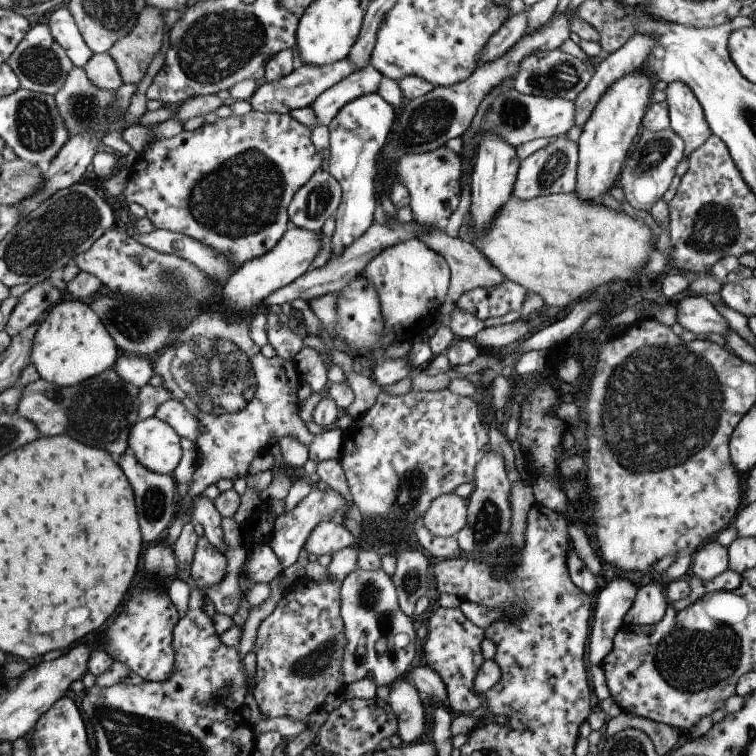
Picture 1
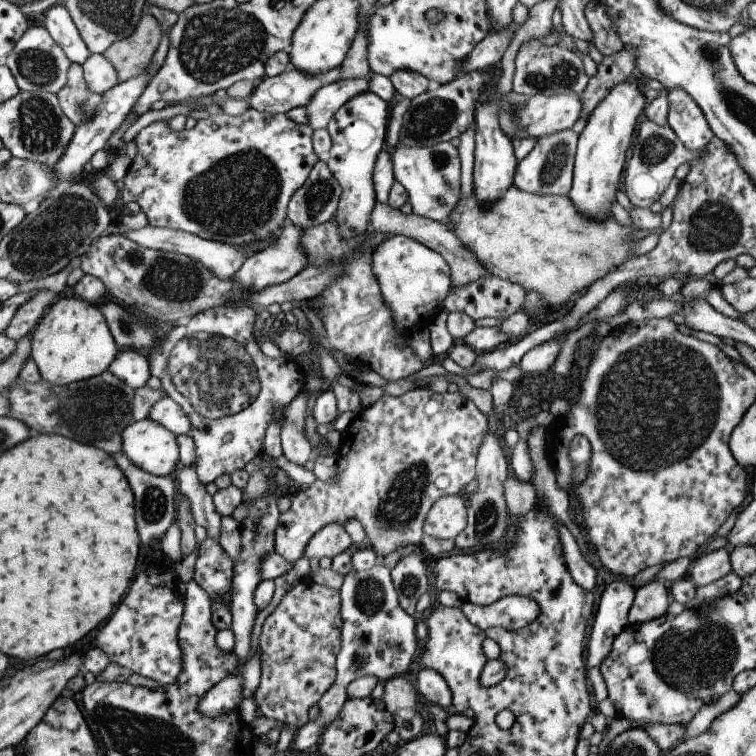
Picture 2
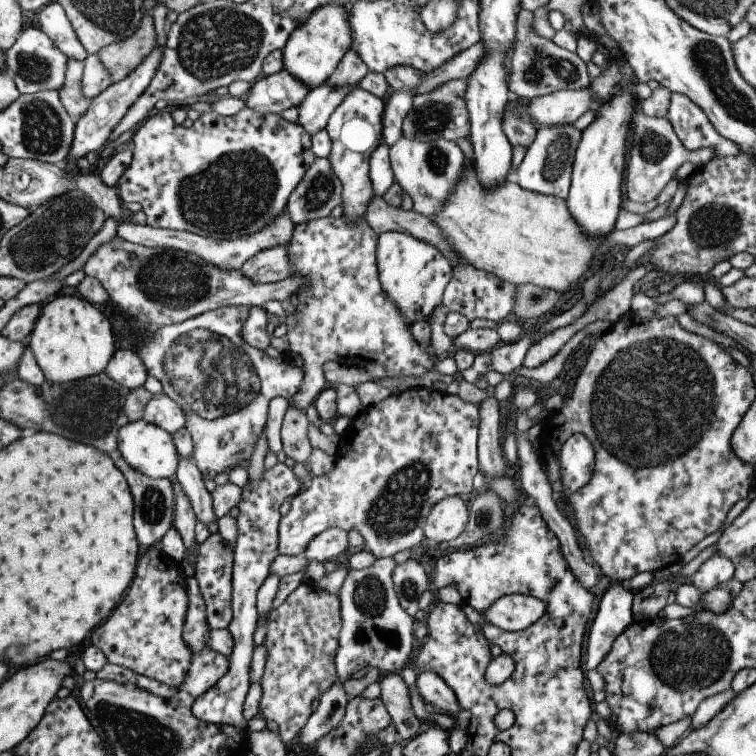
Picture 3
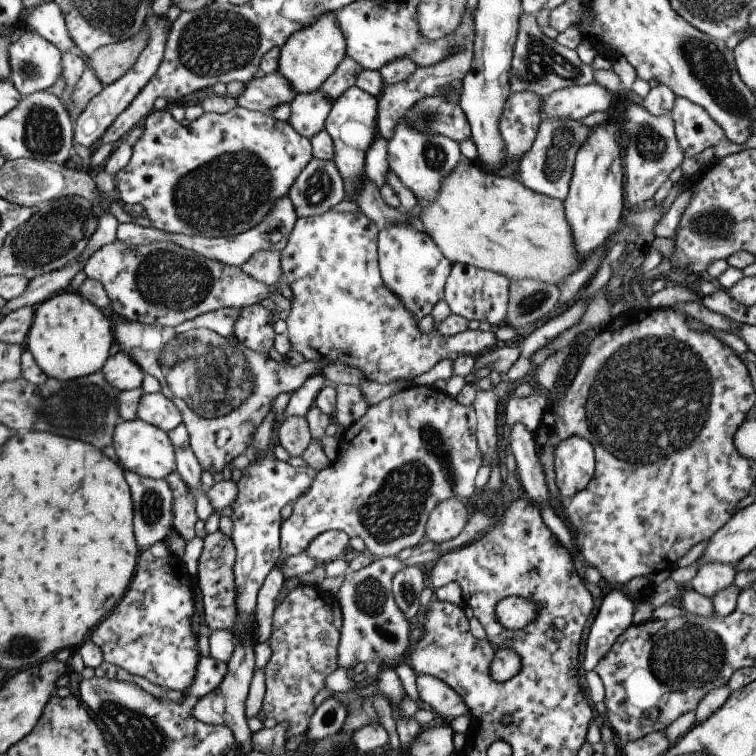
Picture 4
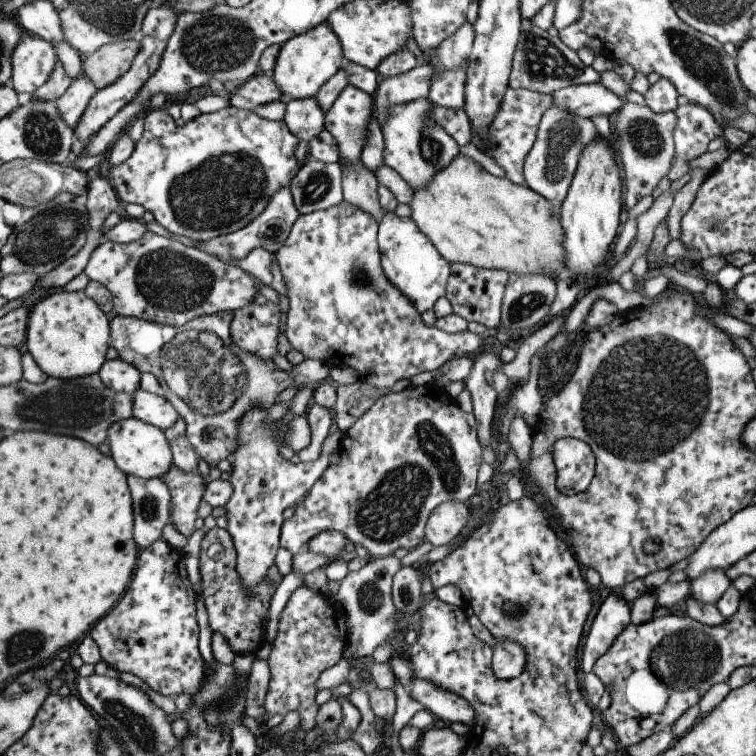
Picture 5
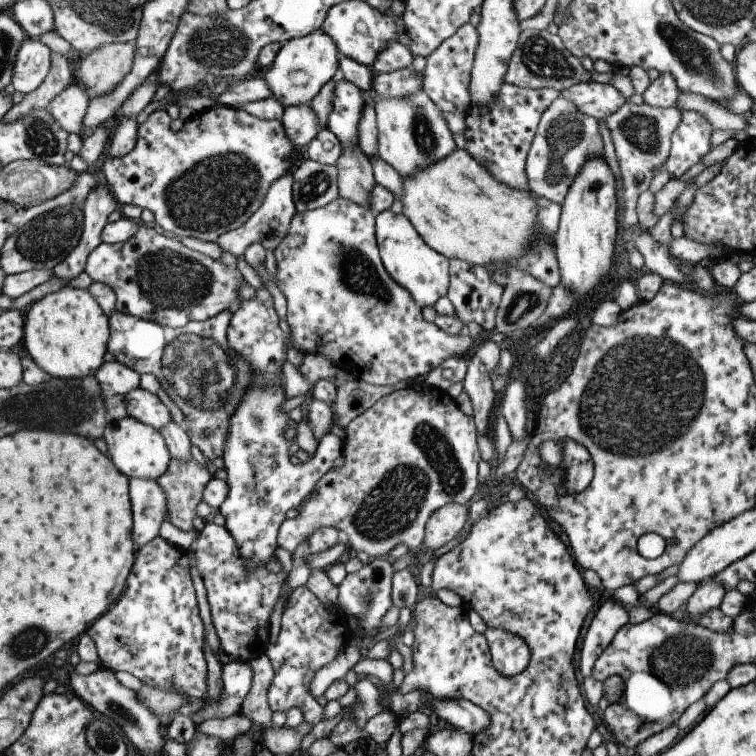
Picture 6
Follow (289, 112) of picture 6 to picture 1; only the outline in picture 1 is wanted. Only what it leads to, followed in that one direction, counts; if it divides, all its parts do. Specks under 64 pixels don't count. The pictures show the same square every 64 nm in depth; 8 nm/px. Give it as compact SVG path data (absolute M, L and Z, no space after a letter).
M369 62L364 68L358 69L357 72L322 92L311 104L320 125L328 126L345 104L362 95L377 93L382 77L383 74Z

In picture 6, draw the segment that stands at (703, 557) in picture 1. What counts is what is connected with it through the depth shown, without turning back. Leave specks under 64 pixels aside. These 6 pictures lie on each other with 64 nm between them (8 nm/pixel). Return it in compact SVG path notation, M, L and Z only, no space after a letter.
M714 577L696 583L696 590L688 599L687 612L691 620L697 622L701 614L715 609L722 602L725 595L723 586Z

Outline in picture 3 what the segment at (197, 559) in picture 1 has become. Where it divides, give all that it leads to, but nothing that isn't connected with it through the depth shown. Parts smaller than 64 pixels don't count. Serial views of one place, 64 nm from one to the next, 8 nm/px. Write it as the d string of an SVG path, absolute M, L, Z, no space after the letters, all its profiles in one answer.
M218 532L211 535L199 546L194 577L206 603L207 621L211 629L227 629L233 617L231 600L233 591L233 552Z

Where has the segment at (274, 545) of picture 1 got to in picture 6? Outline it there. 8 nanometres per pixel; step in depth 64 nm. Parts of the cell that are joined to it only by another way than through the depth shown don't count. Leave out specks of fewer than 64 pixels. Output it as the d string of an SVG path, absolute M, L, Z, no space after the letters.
M423 382L422 384L409 385L405 389L392 391L390 394L379 398L374 406L359 414L345 428L345 438L343 440L342 458L344 464L340 468L332 467L313 488L313 496L309 496L304 504L298 508L298 515L293 519L286 519L279 528L277 538L278 547L293 553L301 542L306 541L309 536L316 532L320 527L334 527L348 537L350 547L357 552L366 552L371 560L386 558L389 552L398 545L406 545L410 552L416 552L422 548L425 537L425 526L430 515L445 504L456 503L470 505L470 503L480 494L478 481L478 462L481 460L480 451L478 451L478 442L476 441L477 428L473 415L466 415L457 407L455 399L450 397L444 388L440 389L438 385L432 386Z

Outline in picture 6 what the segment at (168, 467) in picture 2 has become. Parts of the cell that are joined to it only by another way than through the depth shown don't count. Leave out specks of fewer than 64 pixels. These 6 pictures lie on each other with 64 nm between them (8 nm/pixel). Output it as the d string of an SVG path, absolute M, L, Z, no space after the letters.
M134 417L110 420L103 432L103 438L108 447L106 454L117 466L117 469L128 478L157 479L169 467L171 454L162 433Z

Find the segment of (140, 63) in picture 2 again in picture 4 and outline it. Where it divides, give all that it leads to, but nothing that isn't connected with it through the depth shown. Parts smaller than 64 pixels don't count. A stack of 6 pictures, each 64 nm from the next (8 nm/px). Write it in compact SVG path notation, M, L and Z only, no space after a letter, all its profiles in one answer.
M144 24L143 29L139 33L136 33L132 38L97 48L88 57L88 64L95 70L95 73L99 78L99 82L102 81L104 86L112 84L119 78L122 78L124 73L128 72L128 70L134 66L138 55L142 54L142 51L146 48L148 41L149 30Z

